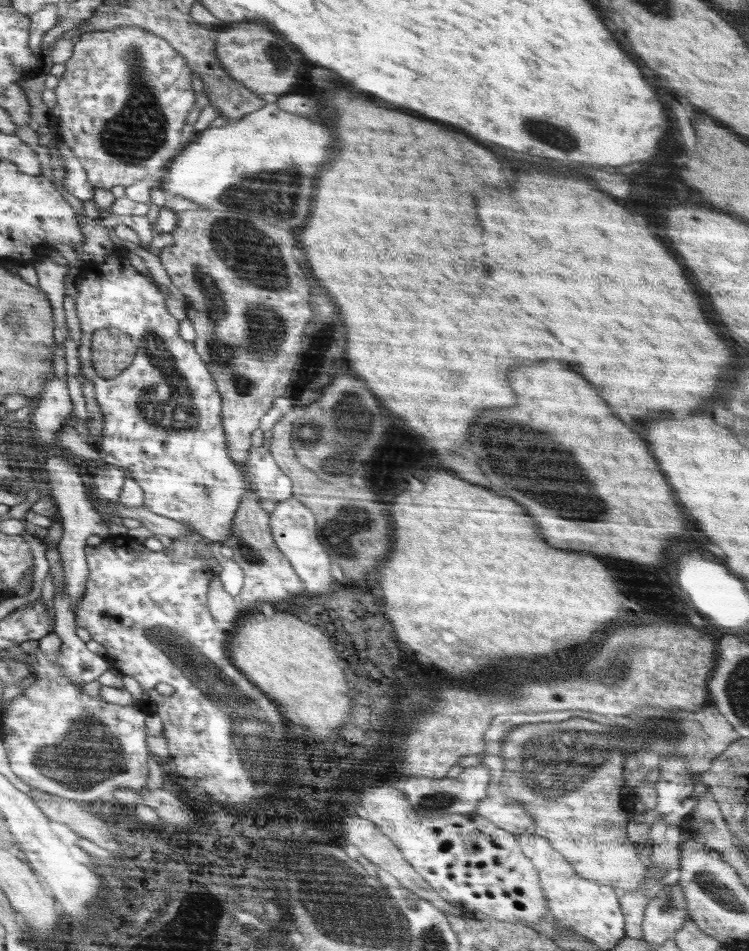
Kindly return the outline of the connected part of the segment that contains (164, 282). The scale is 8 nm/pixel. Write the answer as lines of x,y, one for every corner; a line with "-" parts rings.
115,229
110,230
109,235
116,248
129,250
141,257
145,261
147,269
150,271
154,279
160,283
161,287
165,288
167,292
173,295
176,299
185,302
185,296
170,280
170,277
160,262
160,257
150,253
139,244
120,239
116,234

